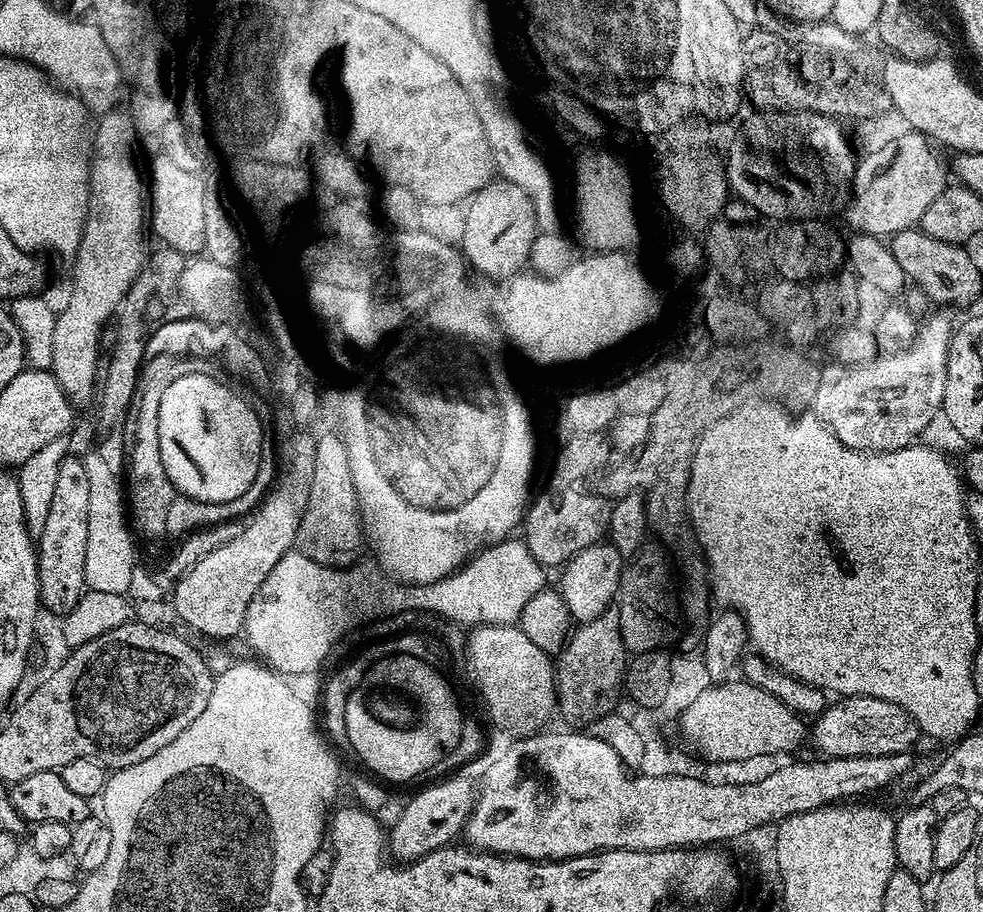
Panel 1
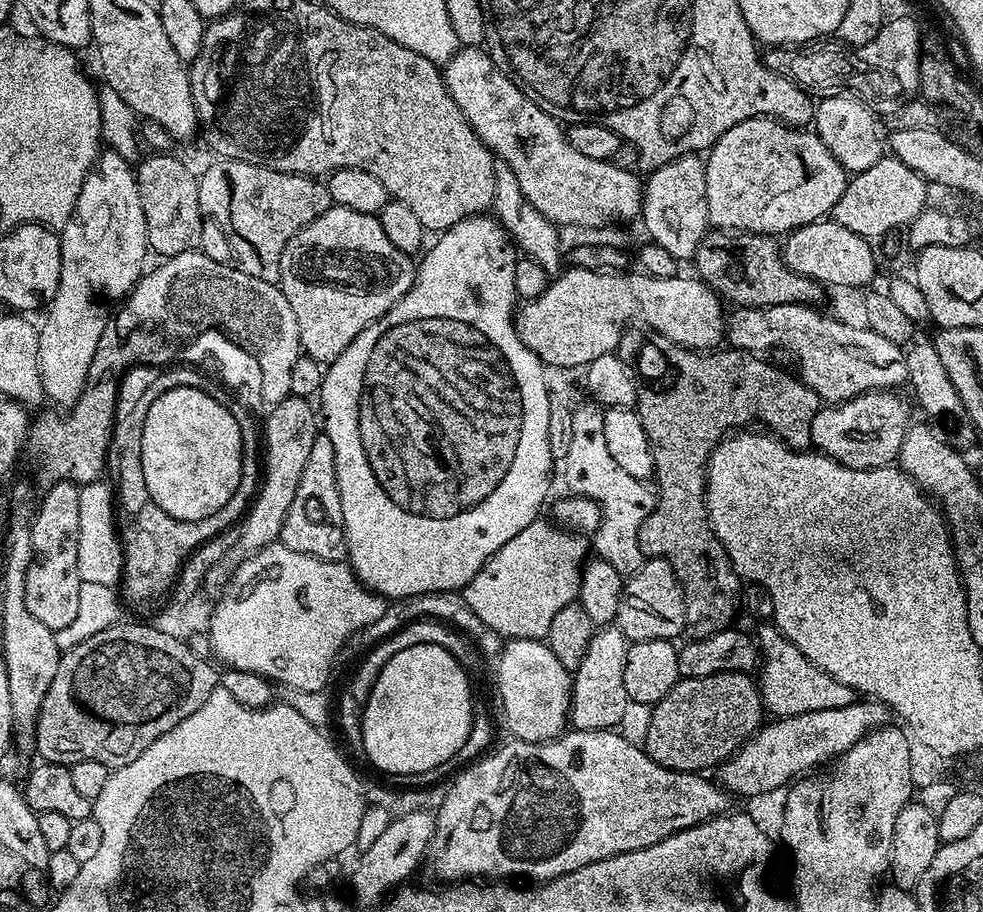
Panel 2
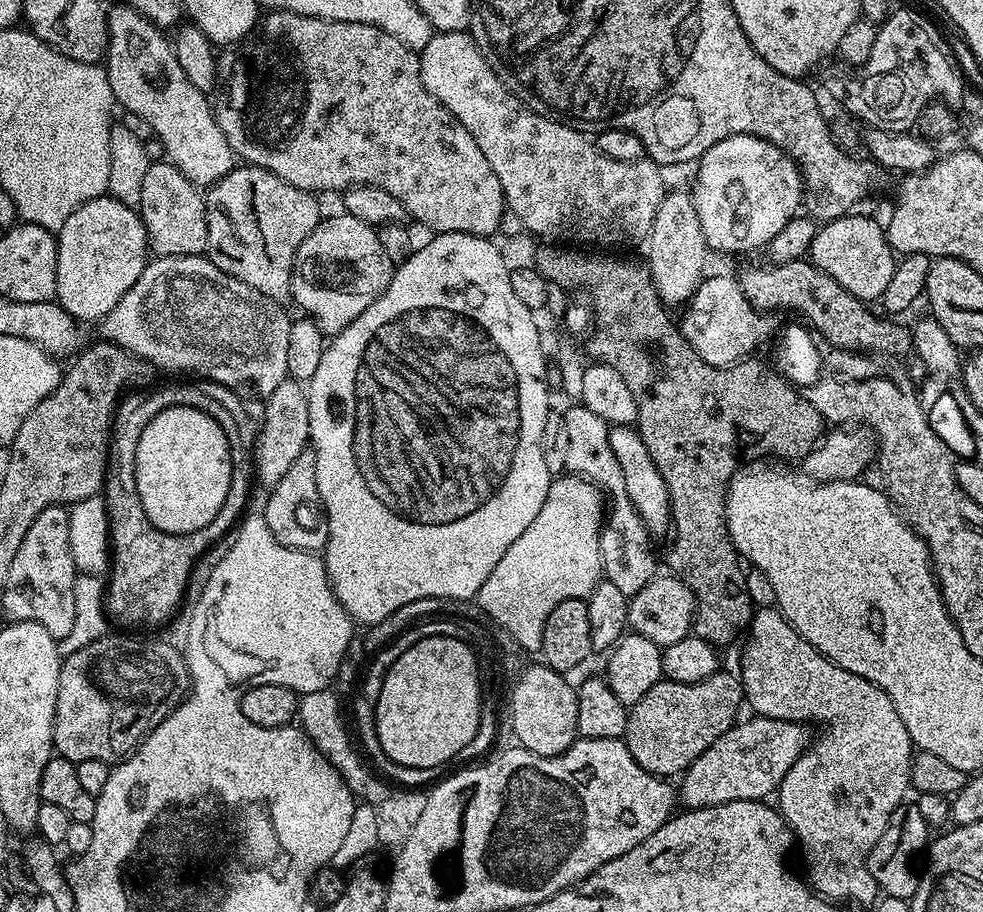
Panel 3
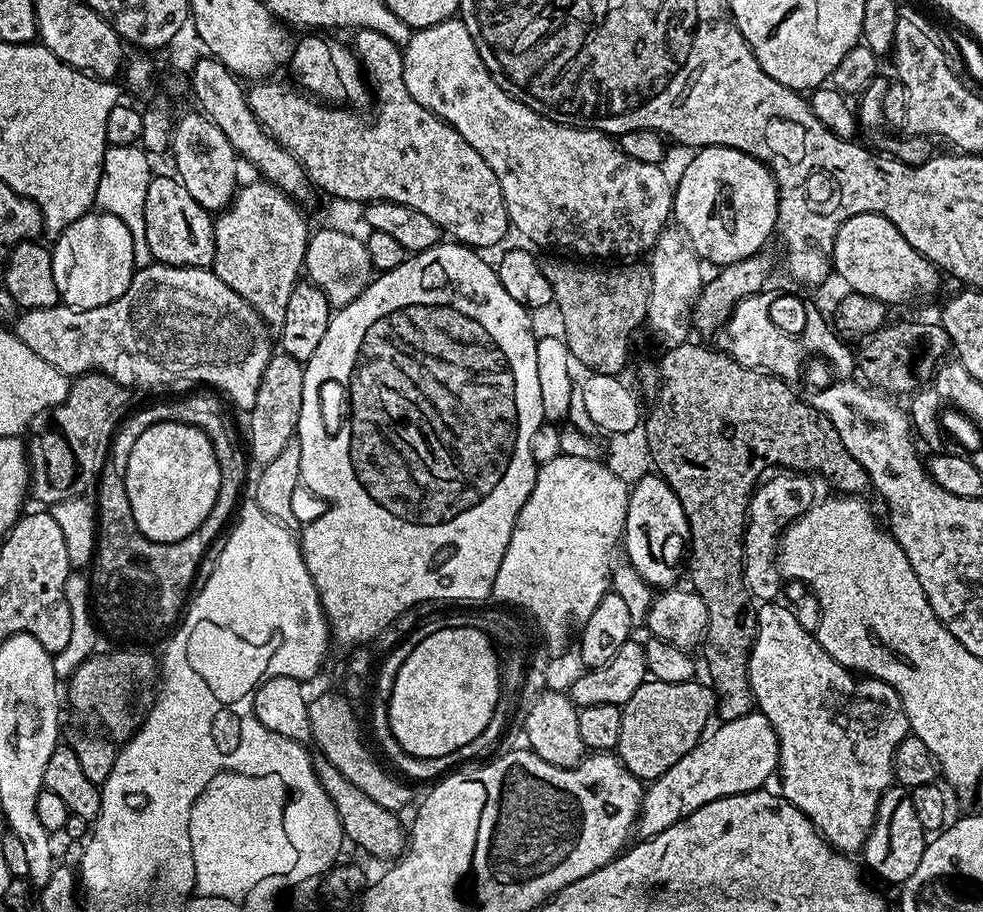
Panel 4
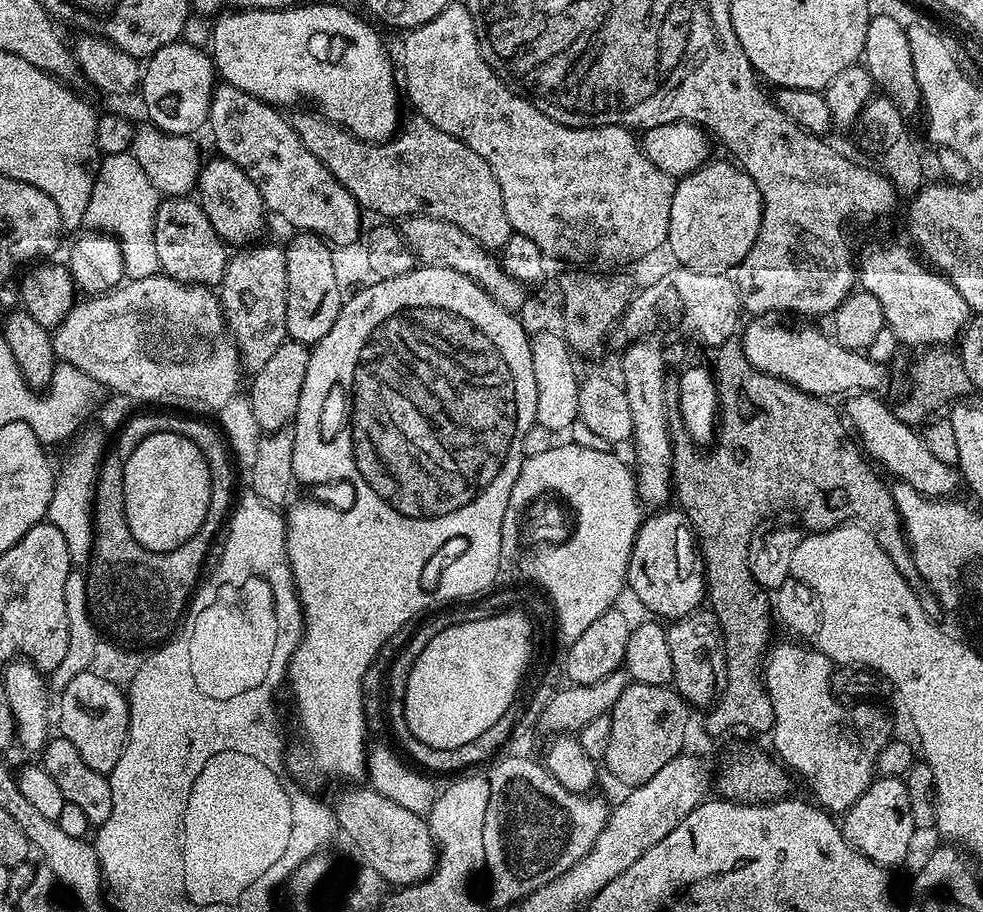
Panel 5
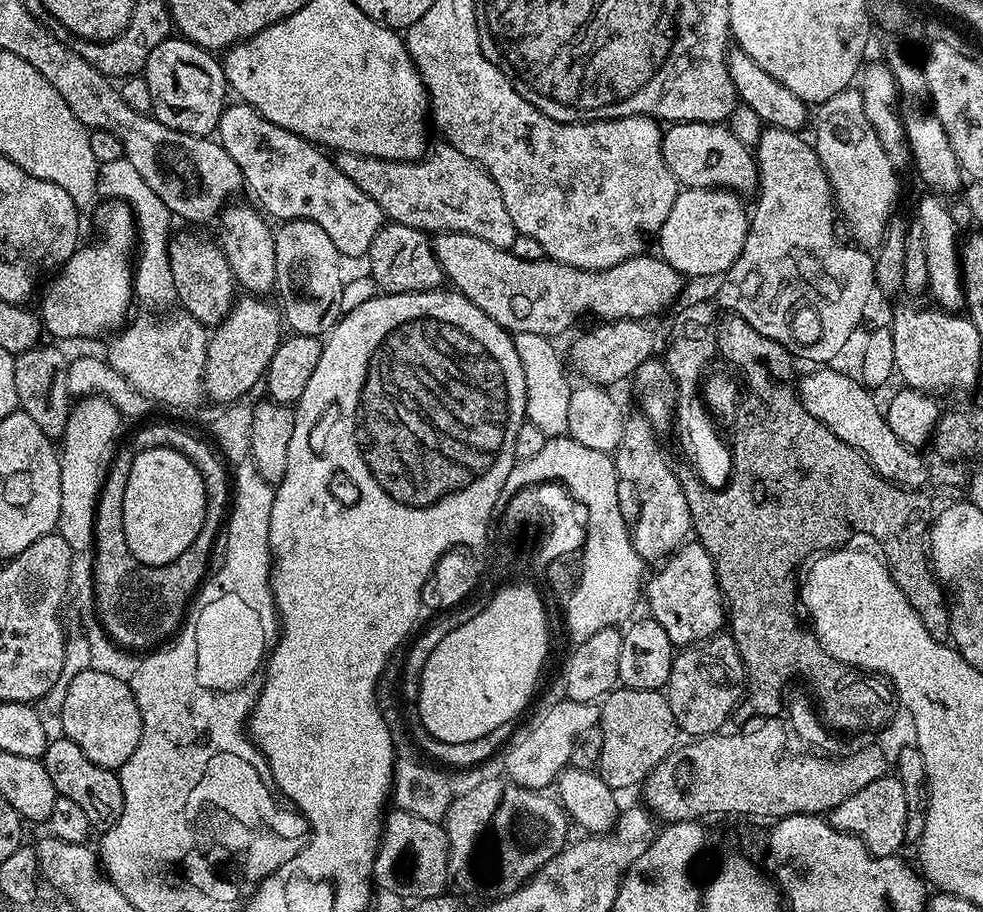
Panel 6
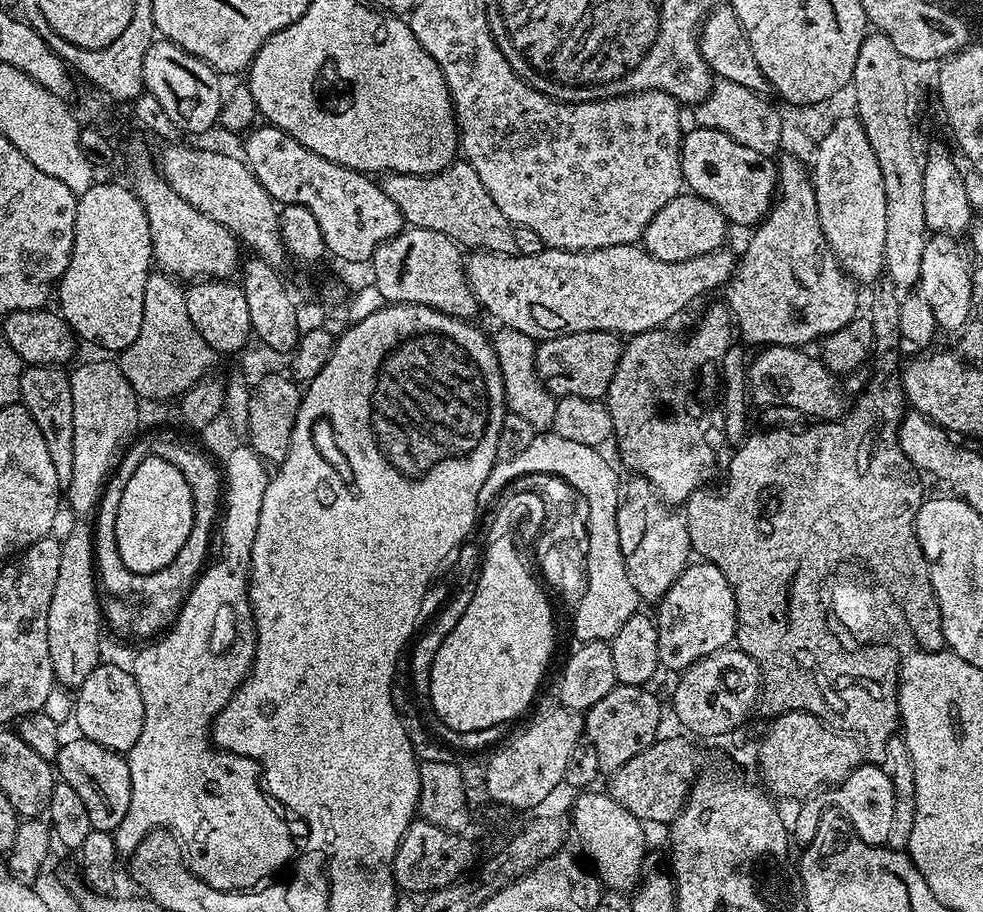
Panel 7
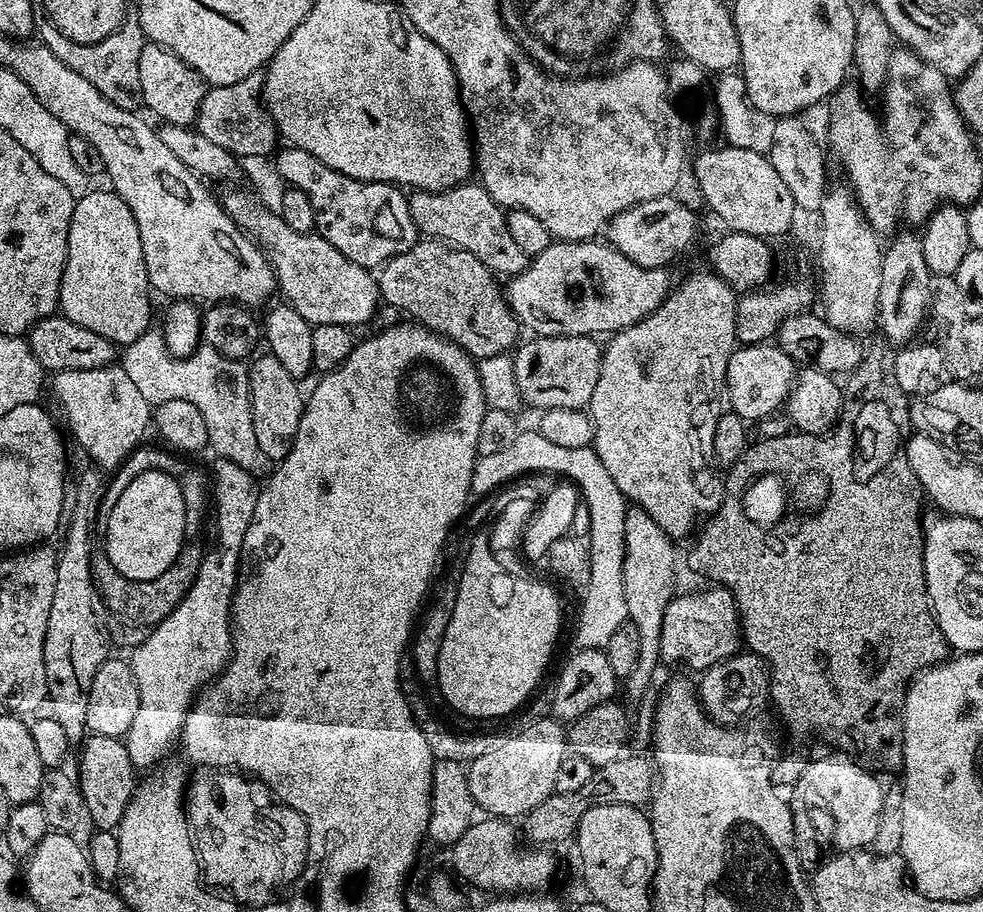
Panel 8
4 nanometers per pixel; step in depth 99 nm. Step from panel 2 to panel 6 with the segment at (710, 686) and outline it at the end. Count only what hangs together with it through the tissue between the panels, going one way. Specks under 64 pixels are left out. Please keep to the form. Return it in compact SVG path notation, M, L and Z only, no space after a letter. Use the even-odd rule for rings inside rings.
M617 686L600 704L602 758L599 774L602 782L614 790L643 785L647 776L677 747L678 729L670 702L663 691Z

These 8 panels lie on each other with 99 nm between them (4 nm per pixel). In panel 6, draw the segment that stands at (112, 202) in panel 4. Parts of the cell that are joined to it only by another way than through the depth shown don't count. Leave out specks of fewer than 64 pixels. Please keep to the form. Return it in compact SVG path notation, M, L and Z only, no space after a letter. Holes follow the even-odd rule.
M122 158L100 165L96 193L101 199L125 201L136 214L137 243L134 254L133 293L150 306L166 306L176 300L174 276L171 273L168 242L174 217L154 190L147 186L128 159Z

